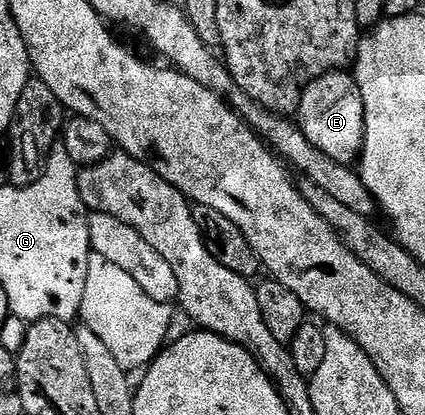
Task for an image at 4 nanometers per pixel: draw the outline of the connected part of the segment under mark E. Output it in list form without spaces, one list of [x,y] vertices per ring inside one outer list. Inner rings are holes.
[[[339,70],[311,80],[302,92],[302,101],[298,103],[296,123],[304,138],[308,138],[316,150],[336,162],[353,165],[359,159],[362,141],[366,138],[364,102],[353,75],[349,71]]]

